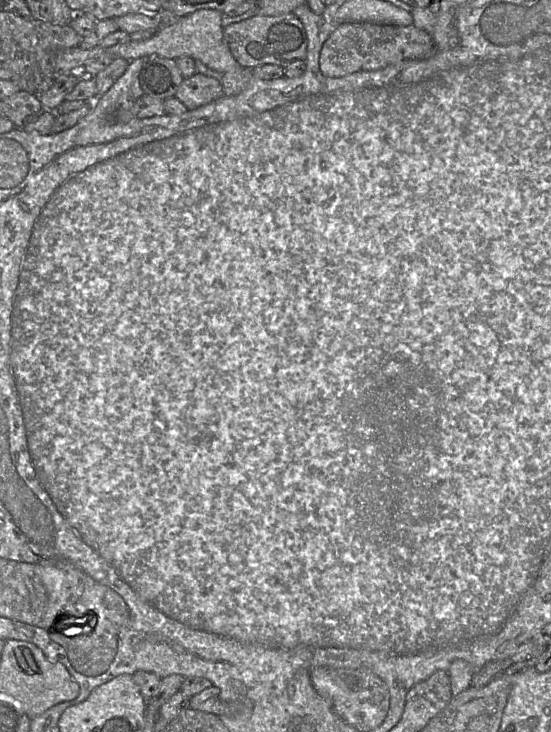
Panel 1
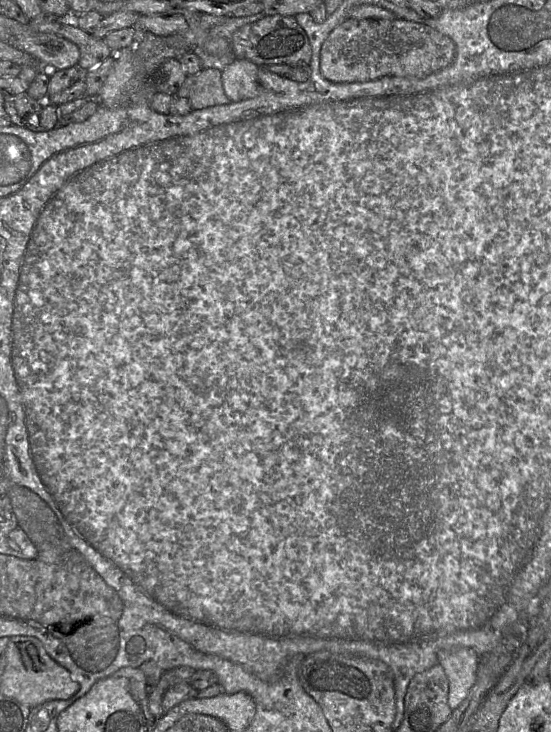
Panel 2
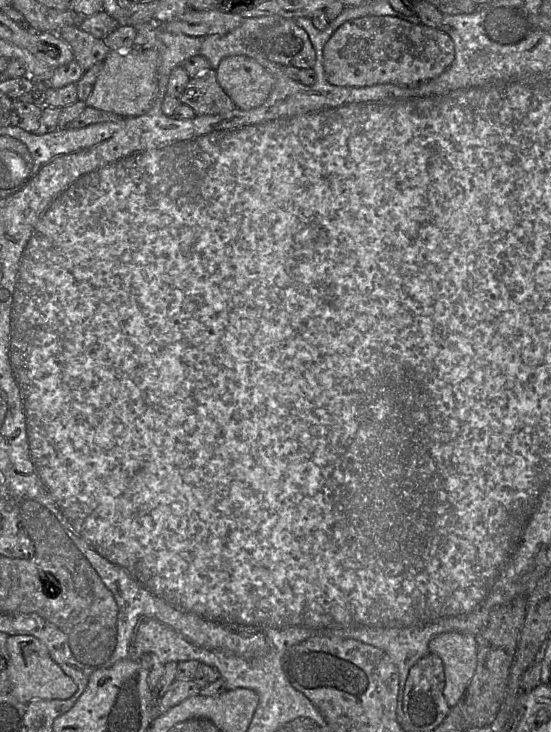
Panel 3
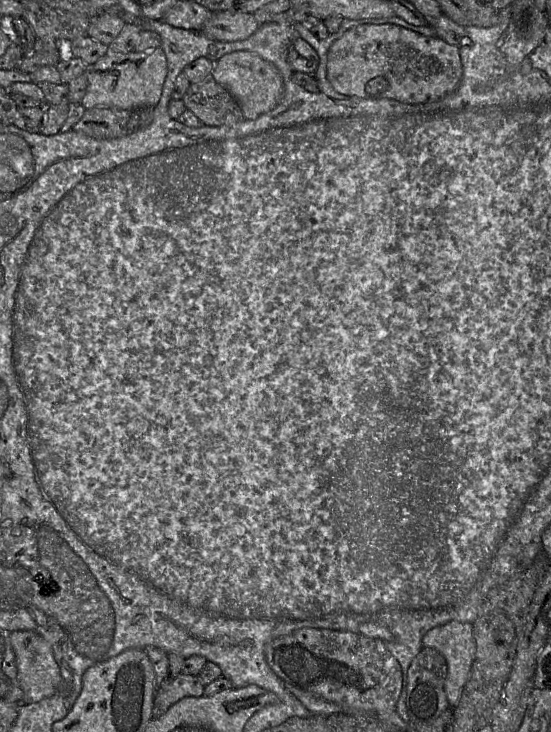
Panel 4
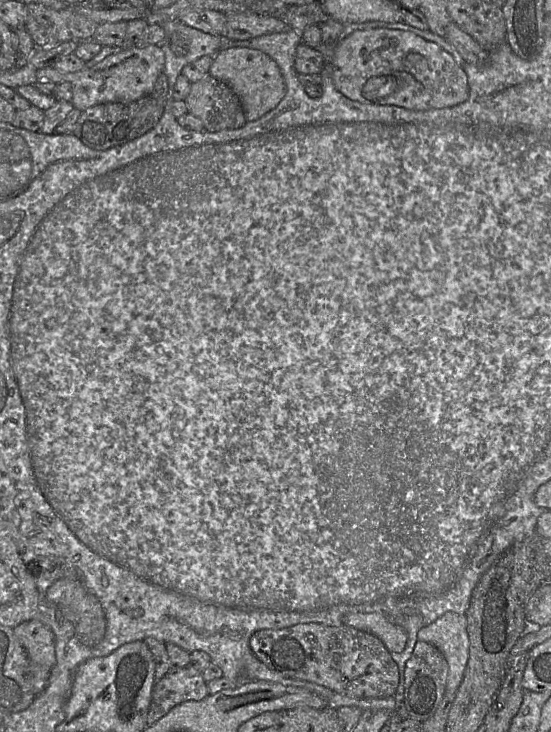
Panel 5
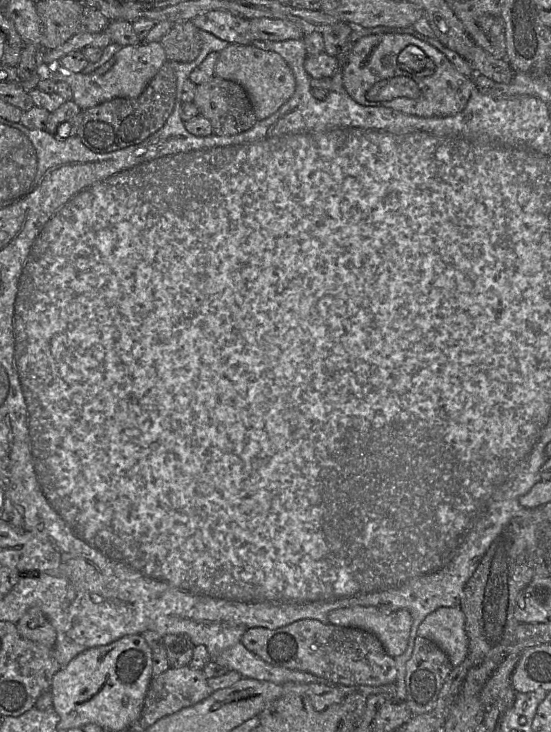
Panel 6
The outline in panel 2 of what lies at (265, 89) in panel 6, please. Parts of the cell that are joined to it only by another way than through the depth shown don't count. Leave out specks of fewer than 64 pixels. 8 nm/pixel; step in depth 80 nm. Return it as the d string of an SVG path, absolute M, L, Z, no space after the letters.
M234 59L222 70L222 84L231 102L255 97L259 93L259 66L246 59Z

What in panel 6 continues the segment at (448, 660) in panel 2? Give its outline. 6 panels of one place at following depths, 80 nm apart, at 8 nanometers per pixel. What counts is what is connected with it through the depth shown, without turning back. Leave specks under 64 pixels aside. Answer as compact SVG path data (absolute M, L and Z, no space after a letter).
M460 606L433 611L420 624L417 634L438 645L447 654L452 667L460 665L468 655L465 615Z

